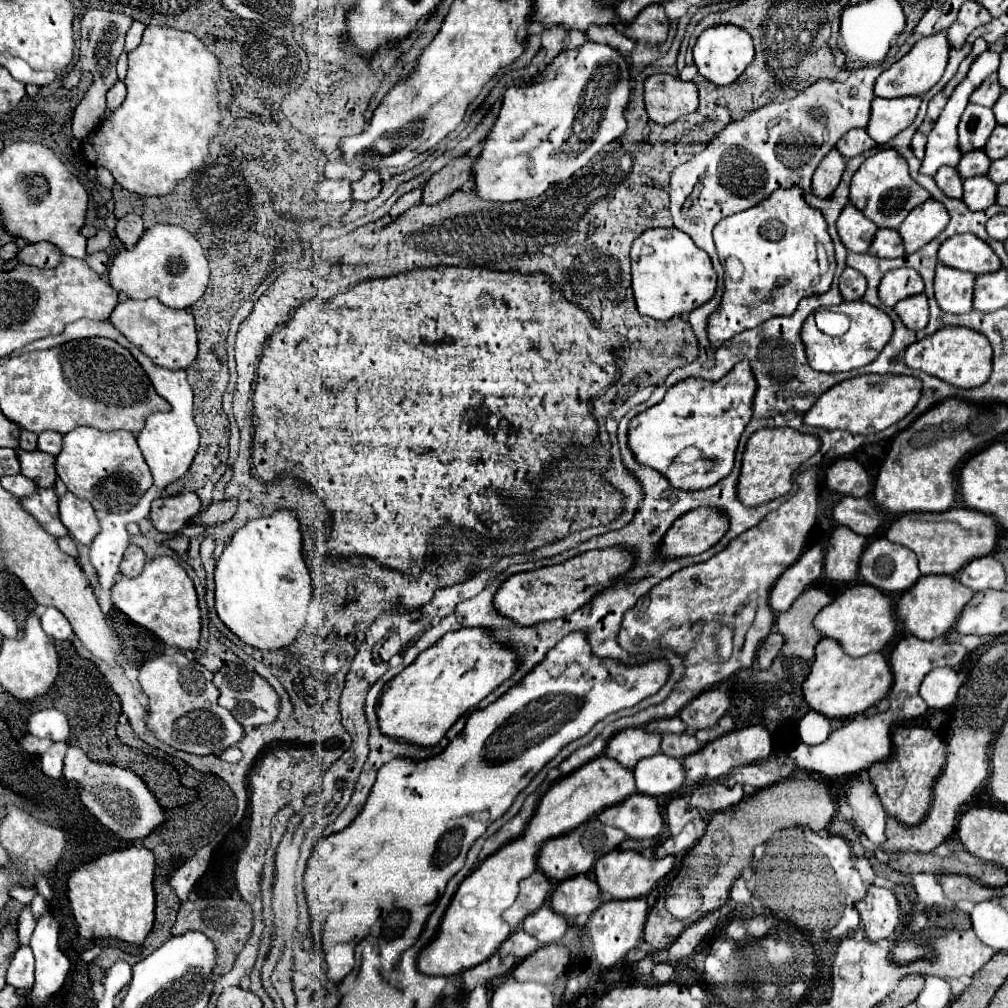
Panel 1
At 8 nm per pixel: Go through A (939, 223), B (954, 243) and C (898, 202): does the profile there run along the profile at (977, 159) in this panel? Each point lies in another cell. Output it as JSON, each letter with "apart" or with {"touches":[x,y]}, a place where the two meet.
{"A":"apart","B":"apart","C":"apart"}

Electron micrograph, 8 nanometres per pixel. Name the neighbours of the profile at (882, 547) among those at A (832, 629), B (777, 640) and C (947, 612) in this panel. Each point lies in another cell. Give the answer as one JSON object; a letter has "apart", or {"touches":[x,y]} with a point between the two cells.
{"A":{"touches":[874,586]},"B":"apart","C":{"touches":[912,586]}}

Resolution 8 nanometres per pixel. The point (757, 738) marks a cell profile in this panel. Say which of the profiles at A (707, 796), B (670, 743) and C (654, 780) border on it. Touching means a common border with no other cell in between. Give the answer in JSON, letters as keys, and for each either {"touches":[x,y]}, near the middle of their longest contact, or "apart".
{"A":{"touches":[708,780]},"B":{"touches":[692,752]},"C":{"touches":[684,770]}}

